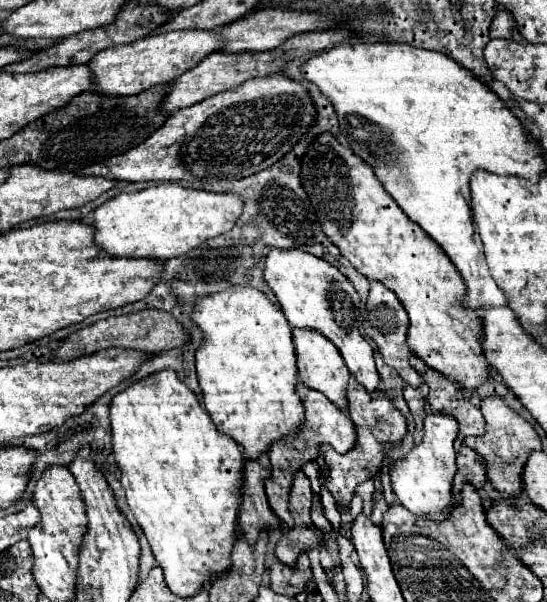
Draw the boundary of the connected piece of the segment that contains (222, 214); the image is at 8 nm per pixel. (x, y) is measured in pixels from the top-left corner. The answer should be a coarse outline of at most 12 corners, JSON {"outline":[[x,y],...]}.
{"outline":[[161,183],[93,211],[115,257],[167,261],[231,231],[235,193]]}

